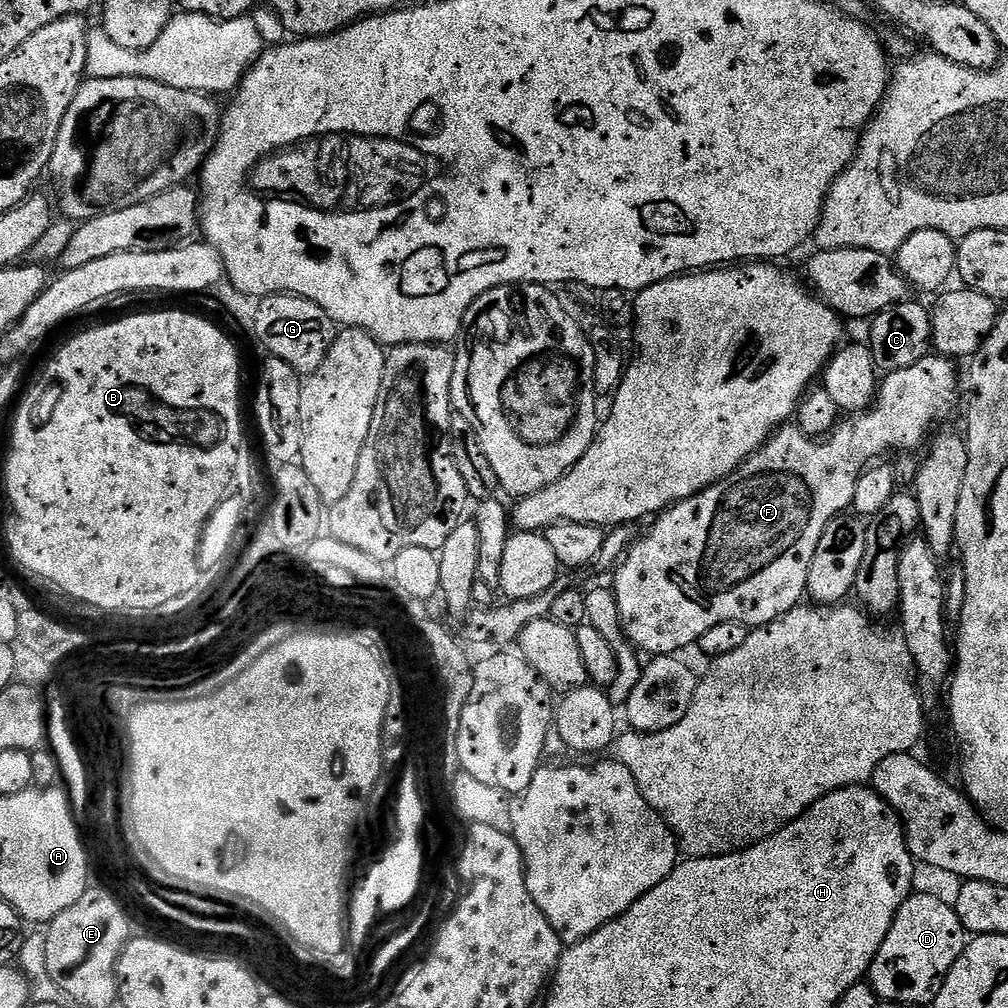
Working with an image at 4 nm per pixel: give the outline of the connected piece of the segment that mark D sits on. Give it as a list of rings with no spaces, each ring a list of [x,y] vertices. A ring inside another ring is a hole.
[[[917,891],[896,911],[890,934],[868,968],[867,983],[881,1001],[931,1005],[944,985],[954,962],[964,952],[966,933],[955,907],[928,892]]]

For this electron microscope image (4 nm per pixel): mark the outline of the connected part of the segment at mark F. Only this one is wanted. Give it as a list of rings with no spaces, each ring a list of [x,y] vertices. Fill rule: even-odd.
[[[929,354],[922,358],[922,362],[914,362],[914,366],[906,366],[906,370],[889,372],[879,381],[878,391],[871,408],[866,412],[853,415],[851,418],[841,419],[840,423],[828,433],[826,439],[805,436],[796,426],[784,426],[772,433],[763,448],[758,451],[746,463],[735,468],[725,480],[719,480],[717,484],[711,484],[706,490],[702,490],[689,500],[680,500],[670,508],[665,508],[651,521],[648,533],[644,537],[633,539],[626,555],[621,559],[616,572],[616,584],[614,591],[617,598],[618,612],[621,614],[621,624],[628,640],[641,653],[649,657],[670,656],[680,654],[683,648],[695,645],[718,622],[738,622],[748,625],[749,629],[761,628],[764,624],[774,622],[782,618],[790,610],[801,607],[808,591],[808,575],[810,574],[810,562],[814,562],[814,550],[818,550],[818,542],[822,538],[822,530],[830,526],[834,517],[847,513],[854,502],[854,490],[858,486],[858,478],[873,462],[879,461],[883,452],[915,453],[916,448],[923,449],[926,441],[933,435],[932,427],[940,424],[956,408],[956,395],[961,395],[962,380],[956,377],[956,368],[951,359],[939,354]]]

